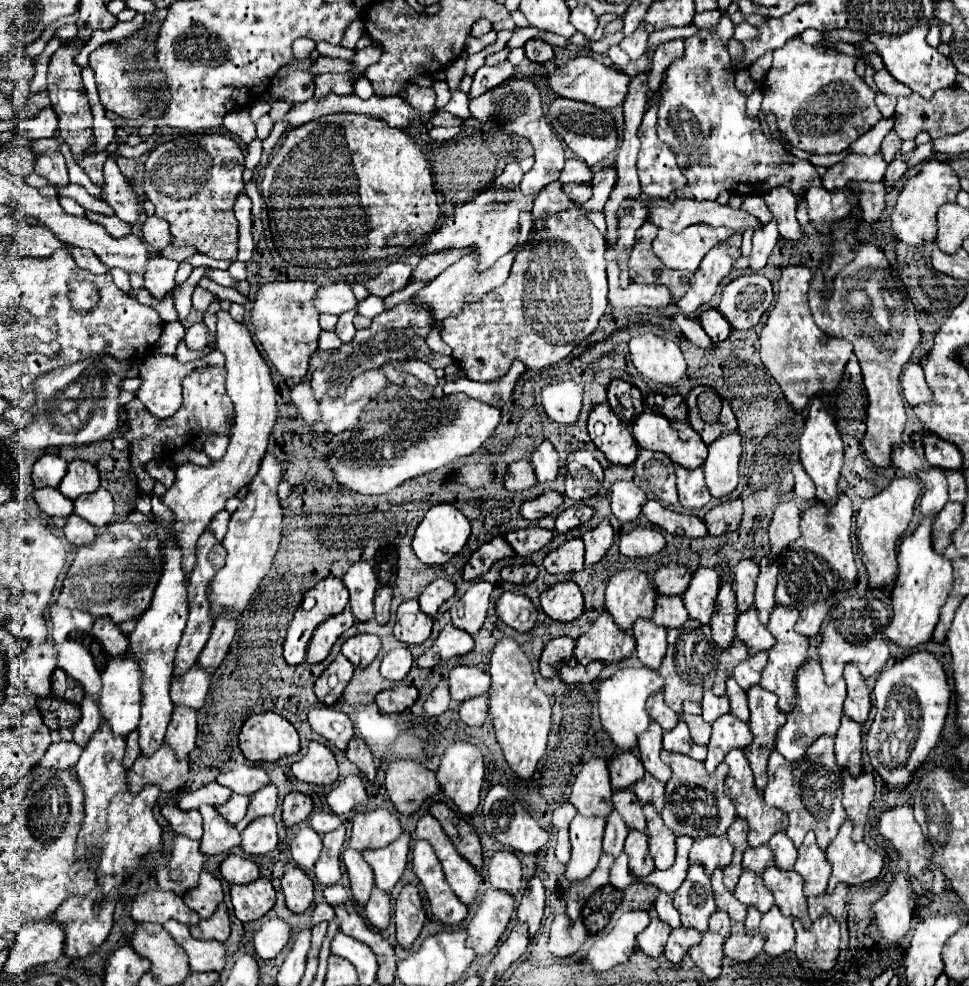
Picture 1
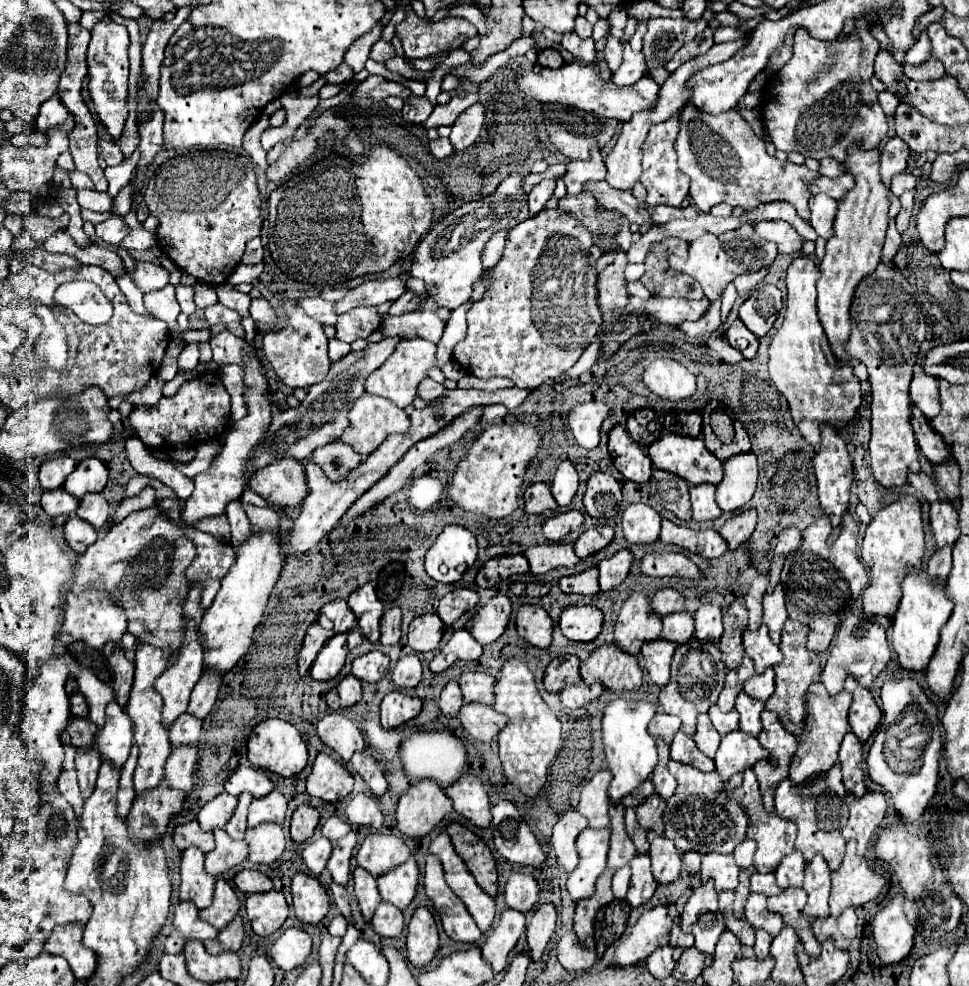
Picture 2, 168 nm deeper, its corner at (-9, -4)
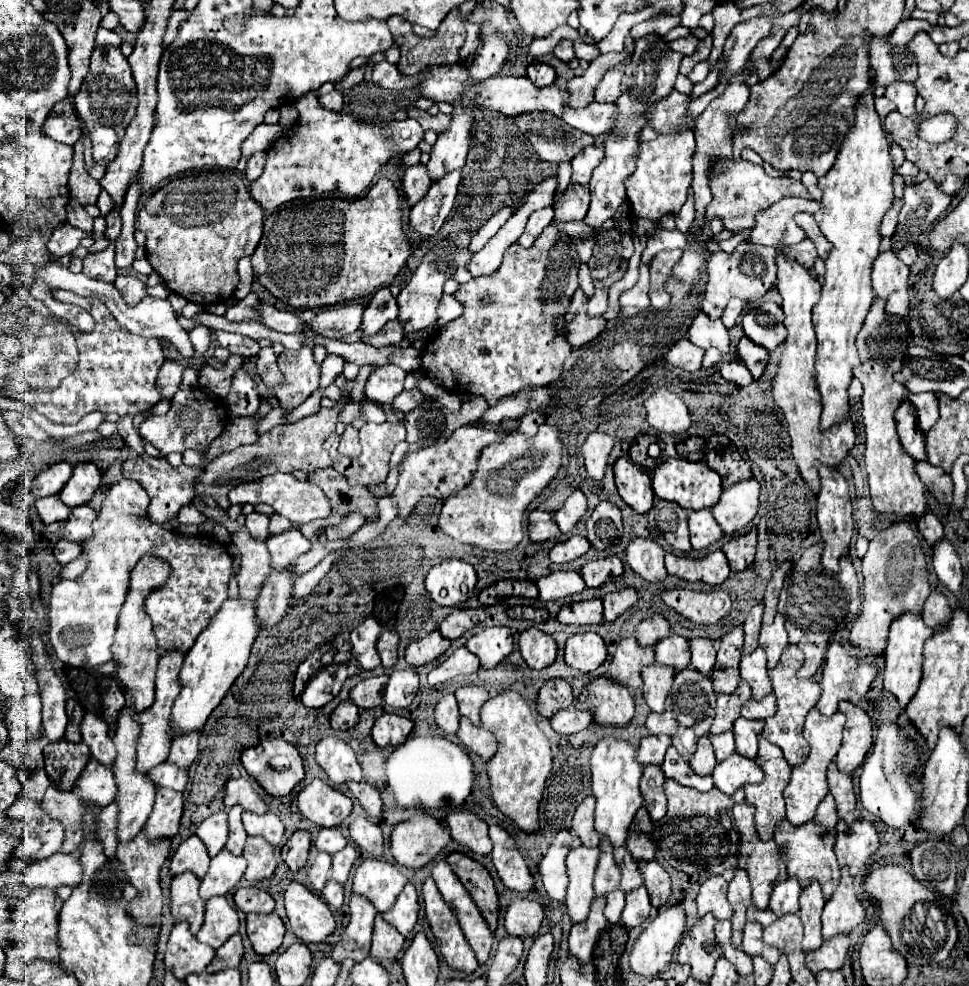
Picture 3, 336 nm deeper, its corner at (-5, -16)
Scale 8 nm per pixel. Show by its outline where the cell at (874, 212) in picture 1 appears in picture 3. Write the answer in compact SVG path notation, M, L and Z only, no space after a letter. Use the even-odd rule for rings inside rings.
M881 252L873 264L875 296L885 300L885 312L909 320L909 268L893 254Z

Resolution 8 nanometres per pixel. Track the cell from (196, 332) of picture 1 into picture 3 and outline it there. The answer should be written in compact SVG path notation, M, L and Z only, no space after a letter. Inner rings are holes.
M165 362L163 368L159 370L159 376L157 376L157 388L161 390L161 398L163 400L171 400L173 394L179 390L179 384L181 384L181 376L183 376L183 364L177 364L177 362Z

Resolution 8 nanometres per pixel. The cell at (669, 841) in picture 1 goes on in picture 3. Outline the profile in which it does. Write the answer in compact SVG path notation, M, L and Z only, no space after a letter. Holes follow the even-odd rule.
M651 860L647 864L639 864L639 872L643 876L645 888L649 890L651 906L655 906L655 908L665 906L667 898L671 894L671 878L669 878L667 870L657 860Z

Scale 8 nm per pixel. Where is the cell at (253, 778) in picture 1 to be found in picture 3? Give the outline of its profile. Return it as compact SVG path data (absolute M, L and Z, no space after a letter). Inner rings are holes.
M243 778L229 780L225 784L225 808L231 808L235 804L241 804L247 812L255 812L255 814L265 814L267 812L267 804L255 792L253 784L243 780Z

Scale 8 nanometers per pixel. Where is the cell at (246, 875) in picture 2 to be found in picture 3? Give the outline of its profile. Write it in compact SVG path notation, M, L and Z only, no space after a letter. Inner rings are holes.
M239 888L235 892L235 904L241 912L249 914L249 912L261 912L261 914L269 914L275 908L273 898L261 890L261 888Z

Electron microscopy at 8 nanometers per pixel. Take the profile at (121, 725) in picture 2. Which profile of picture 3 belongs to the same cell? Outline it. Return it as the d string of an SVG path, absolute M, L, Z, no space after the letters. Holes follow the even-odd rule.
M89 760L75 784L75 794L89 806L109 806L115 800L115 780L111 780L111 766L103 768L103 764Z

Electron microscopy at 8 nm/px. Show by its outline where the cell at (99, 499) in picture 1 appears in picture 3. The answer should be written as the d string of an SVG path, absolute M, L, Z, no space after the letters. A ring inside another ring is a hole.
M87 504L73 508L71 516L65 522L65 538L73 540L73 542L81 542L87 536L91 536L91 524L93 524L95 516L97 516L97 512Z

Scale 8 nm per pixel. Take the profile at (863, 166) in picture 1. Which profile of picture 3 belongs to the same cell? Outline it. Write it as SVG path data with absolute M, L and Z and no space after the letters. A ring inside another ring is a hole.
M783 198L781 202L773 204L765 212L757 216L757 224L751 228L749 242L761 246L789 246L797 244L806 234L793 219L797 212L813 214L819 210L817 200L803 200L803 198Z

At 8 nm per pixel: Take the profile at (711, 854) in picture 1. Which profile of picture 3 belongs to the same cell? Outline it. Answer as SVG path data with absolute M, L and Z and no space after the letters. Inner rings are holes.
M713 876L701 884L697 894L697 908L699 916L713 914L715 920L729 920L733 910L727 902L727 880L723 876Z

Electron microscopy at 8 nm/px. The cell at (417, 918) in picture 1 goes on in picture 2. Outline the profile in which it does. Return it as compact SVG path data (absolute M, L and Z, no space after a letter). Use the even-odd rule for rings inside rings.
M419 906L407 926L407 958L413 966L423 968L433 960L437 948L439 938L435 918L425 906Z

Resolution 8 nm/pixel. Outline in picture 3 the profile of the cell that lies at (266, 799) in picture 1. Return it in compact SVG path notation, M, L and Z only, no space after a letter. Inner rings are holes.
M243 812L243 826L249 836L261 836L271 846L277 846L281 842L283 824L273 812L265 812L261 816L253 812Z

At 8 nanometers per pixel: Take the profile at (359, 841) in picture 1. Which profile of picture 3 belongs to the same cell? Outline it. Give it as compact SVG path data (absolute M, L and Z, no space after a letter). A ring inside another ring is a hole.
M377 858L365 860L357 866L353 876L353 892L365 896L379 914L391 910L405 884L407 878L399 872L399 868Z

